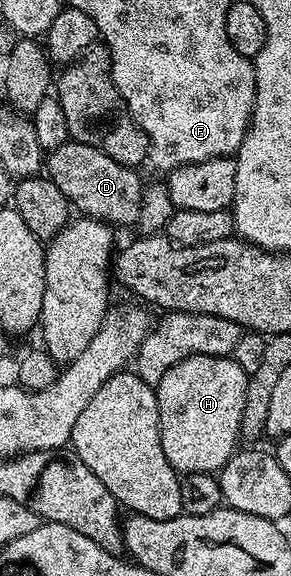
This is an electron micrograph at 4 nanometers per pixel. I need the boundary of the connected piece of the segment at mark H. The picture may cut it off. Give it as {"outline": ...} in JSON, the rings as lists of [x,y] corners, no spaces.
{"outline":[[[190,356],[173,365],[165,374],[165,378],[161,378],[161,382],[157,386],[161,450],[165,450],[165,458],[169,458],[169,466],[173,466],[176,473],[209,472],[215,474],[218,473],[219,469],[226,466],[231,456],[235,455],[237,451],[235,443],[240,443],[241,440],[239,434],[241,428],[241,410],[245,410],[245,390],[247,389],[248,375],[249,373],[245,370],[241,370],[241,366],[237,366],[237,362],[231,356]]]}

